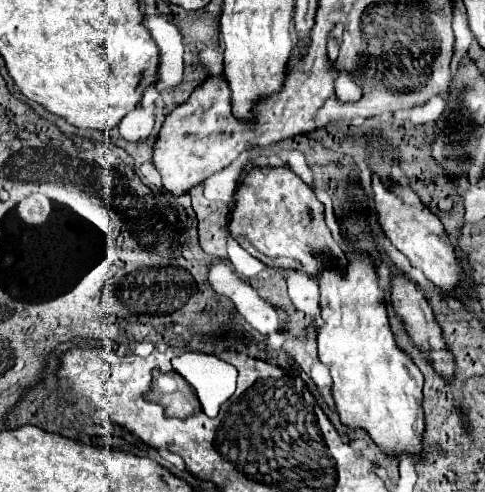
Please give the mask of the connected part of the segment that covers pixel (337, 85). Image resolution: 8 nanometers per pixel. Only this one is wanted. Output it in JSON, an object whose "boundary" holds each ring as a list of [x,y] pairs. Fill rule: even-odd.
{"boundary":[[[338,70],[338,78],[334,80],[334,94],[340,102],[358,102],[362,98],[362,88],[352,80],[350,72]]]}

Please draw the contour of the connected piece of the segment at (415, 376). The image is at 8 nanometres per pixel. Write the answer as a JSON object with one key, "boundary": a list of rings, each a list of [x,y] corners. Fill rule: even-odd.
{"boundary":[[[350,252],[350,262],[346,272],[340,270],[326,270],[318,278],[320,292],[322,292],[322,330],[318,332],[318,358],[330,370],[332,376],[332,396],[336,410],[340,414],[342,424],[356,432],[366,432],[372,442],[390,458],[400,460],[402,454],[412,458],[420,458],[424,454],[422,438],[424,438],[424,410],[422,410],[422,372],[410,360],[406,352],[396,346],[394,334],[388,324],[386,306],[380,302],[384,294],[378,286],[378,274],[374,264],[364,254]]]}

